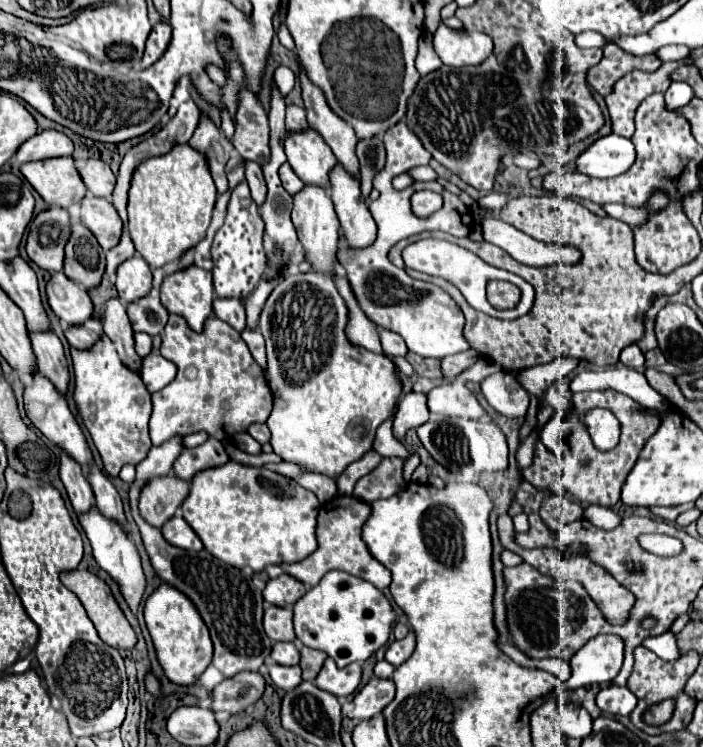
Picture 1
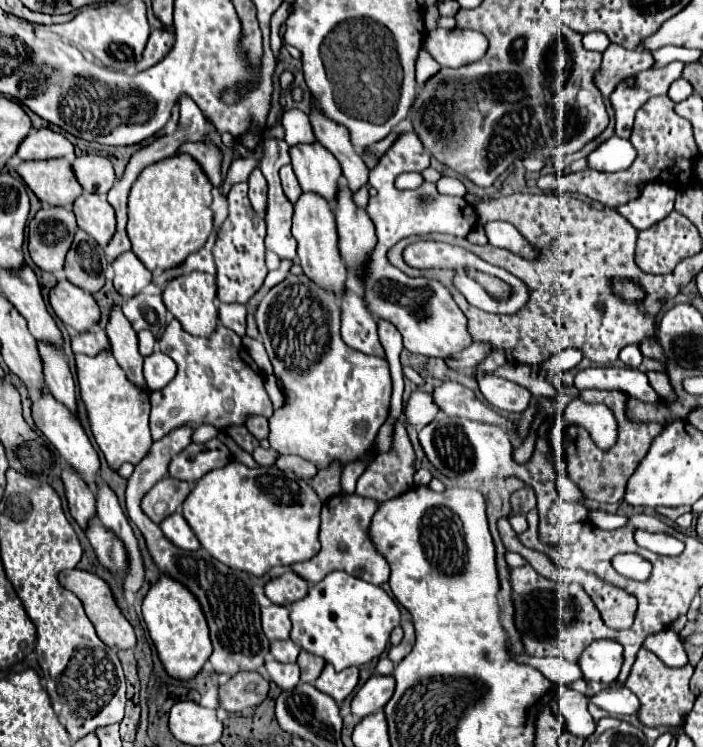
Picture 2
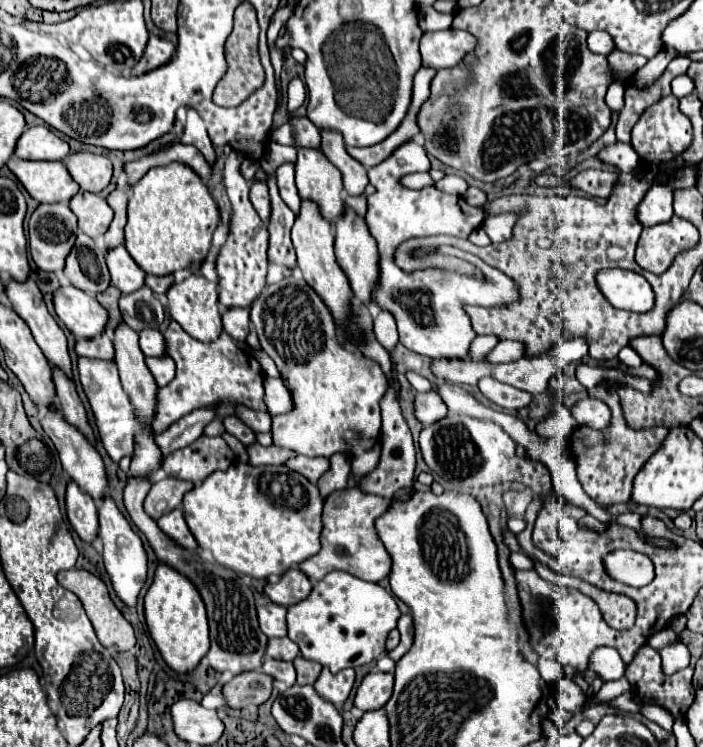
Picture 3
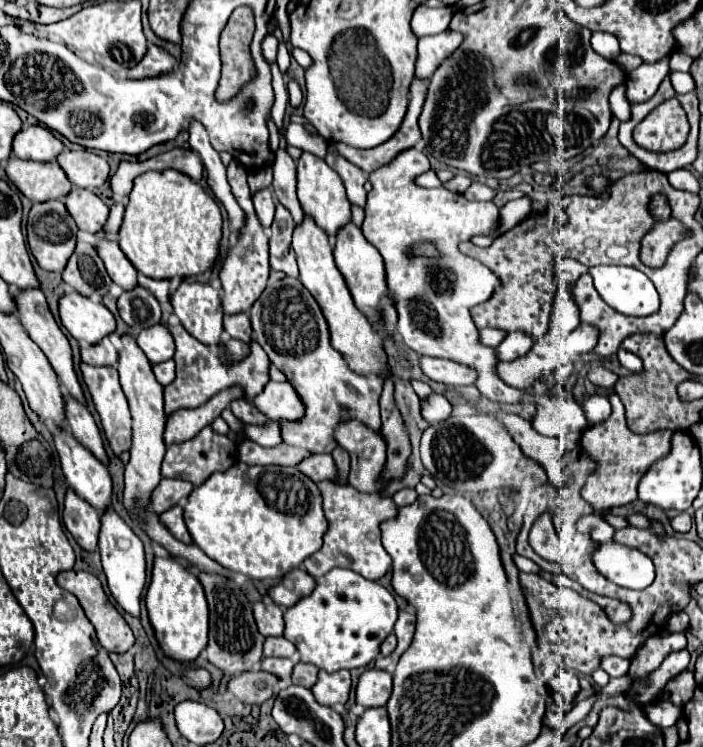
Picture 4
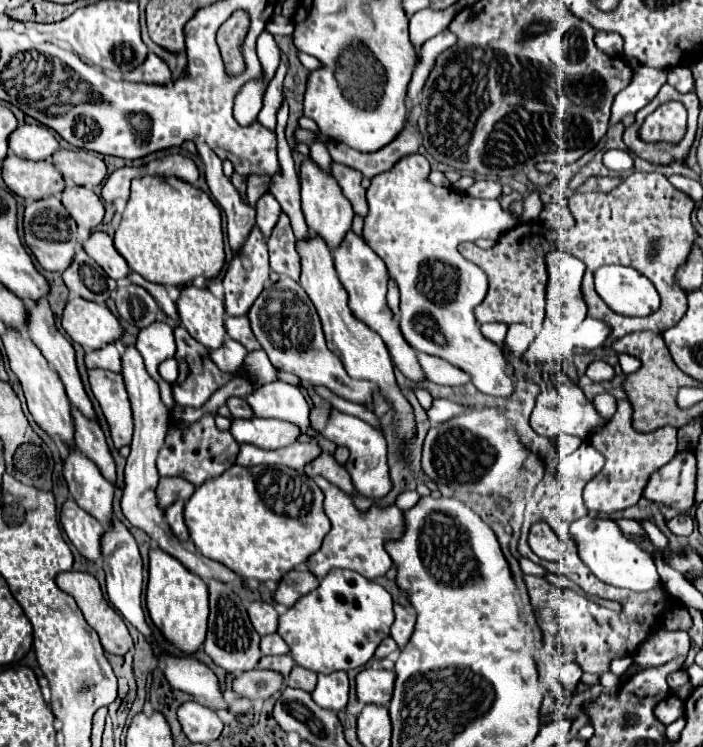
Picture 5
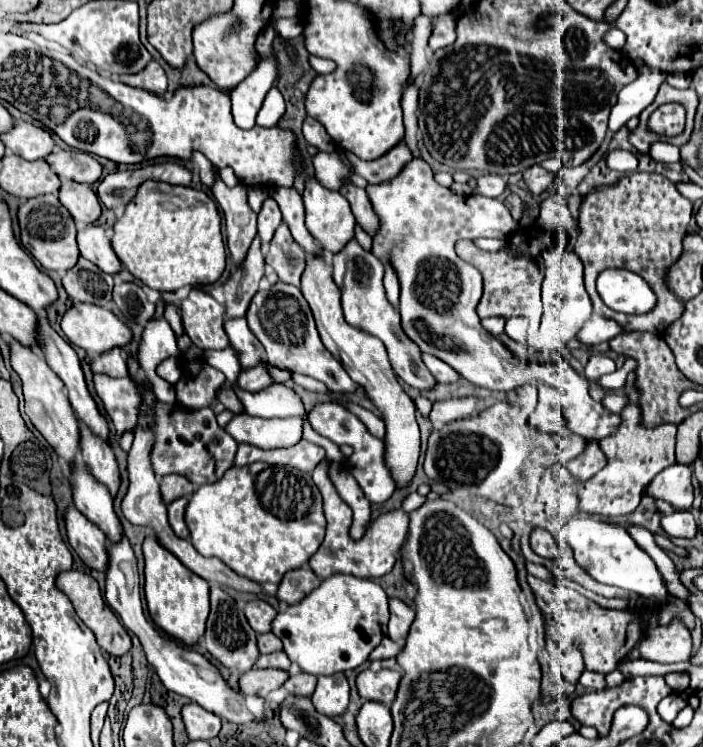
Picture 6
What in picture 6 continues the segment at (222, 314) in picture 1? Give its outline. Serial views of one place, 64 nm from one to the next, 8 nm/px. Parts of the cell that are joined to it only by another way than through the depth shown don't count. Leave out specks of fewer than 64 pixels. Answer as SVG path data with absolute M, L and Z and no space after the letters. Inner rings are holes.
M234 318L224 324L226 334L230 338L230 346L234 348L240 368L254 368L264 358L264 346L256 340L248 322L244 318Z

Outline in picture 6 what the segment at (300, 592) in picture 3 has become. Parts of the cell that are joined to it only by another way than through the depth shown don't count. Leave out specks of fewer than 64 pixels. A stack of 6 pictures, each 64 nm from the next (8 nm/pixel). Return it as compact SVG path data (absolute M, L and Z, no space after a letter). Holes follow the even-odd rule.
M298 568L298 570L284 574L284 578L278 586L276 598L284 600L288 604L296 604L318 586L320 586L320 578L310 568Z

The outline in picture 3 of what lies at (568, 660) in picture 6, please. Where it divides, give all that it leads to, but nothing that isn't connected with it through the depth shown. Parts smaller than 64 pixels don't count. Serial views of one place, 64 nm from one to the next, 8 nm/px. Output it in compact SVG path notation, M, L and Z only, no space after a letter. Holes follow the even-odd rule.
M560 678L556 682L556 690L558 690L558 696L556 696L558 704L568 712L580 712L588 700L588 696L582 692L582 688L570 678Z

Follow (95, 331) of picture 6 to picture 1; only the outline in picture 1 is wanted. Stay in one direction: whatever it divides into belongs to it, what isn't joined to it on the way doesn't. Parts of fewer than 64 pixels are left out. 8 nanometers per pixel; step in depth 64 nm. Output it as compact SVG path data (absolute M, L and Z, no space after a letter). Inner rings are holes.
M64 272L52 276L52 280L46 284L46 296L54 314L68 322L68 326L80 326L94 314L94 304L86 288L80 288L76 282L66 278Z

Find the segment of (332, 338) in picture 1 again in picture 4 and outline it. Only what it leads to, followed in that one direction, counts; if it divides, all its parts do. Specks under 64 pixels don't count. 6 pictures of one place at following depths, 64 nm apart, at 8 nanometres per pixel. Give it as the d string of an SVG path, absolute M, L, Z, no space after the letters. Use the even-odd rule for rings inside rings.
M282 278L262 292L250 308L254 340L264 348L270 362L288 376L306 404L306 414L300 422L282 422L284 444L306 448L314 454L332 452L338 444L332 436L340 420L362 420L366 426L380 430L380 392L382 378L354 374L346 360L330 346L328 324L320 306L298 278Z

